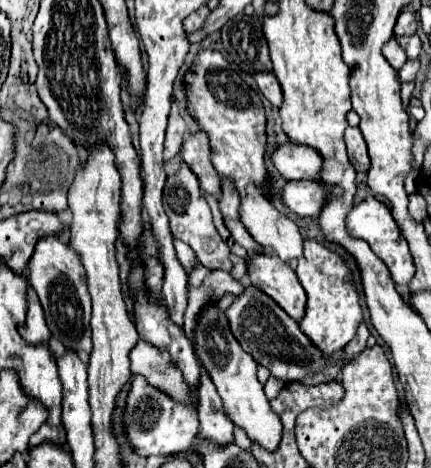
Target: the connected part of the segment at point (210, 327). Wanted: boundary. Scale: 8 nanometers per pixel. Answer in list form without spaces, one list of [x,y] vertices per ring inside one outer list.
[[[216,304],[208,306],[204,314],[200,316],[198,328],[196,328],[196,354],[200,362],[206,366],[220,398],[224,404],[224,412],[228,414],[228,420],[242,428],[252,442],[256,442],[260,448],[268,452],[276,452],[282,438],[282,422],[278,414],[272,410],[270,400],[264,394],[264,386],[256,378],[256,362],[250,354],[240,350],[238,340],[232,336],[228,328],[226,314],[218,310]]]

